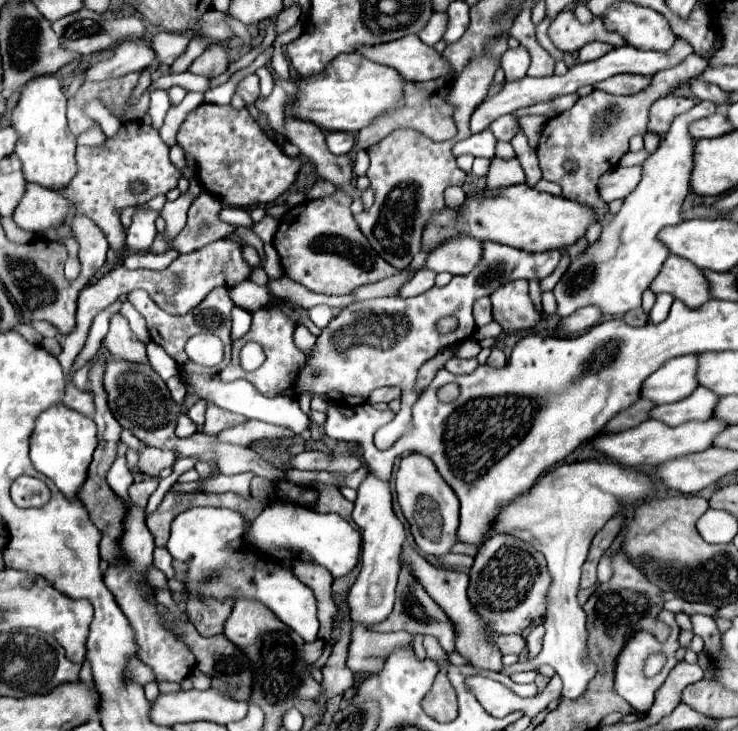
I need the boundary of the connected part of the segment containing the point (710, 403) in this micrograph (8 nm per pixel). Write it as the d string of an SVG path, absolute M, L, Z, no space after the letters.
M699 386L691 396L679 402L651 408L649 418L665 422L667 426L679 426L685 424L687 420L709 420L713 416L713 408L717 400L719 398L711 390Z

